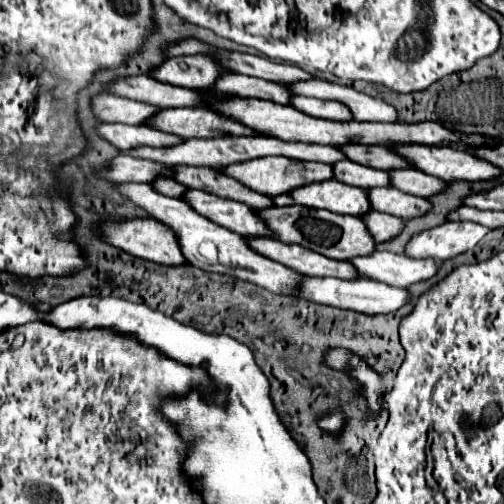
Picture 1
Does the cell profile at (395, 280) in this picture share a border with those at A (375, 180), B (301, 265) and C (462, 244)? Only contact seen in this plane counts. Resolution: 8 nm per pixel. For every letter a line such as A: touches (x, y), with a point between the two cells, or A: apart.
A: apart
B: touches (354, 268)
C: touches (420, 258)

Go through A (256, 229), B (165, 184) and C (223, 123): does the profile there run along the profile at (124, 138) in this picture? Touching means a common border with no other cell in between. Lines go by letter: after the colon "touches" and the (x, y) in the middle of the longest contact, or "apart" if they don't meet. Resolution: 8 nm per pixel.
A: apart
B: apart
C: touches (164, 131)

